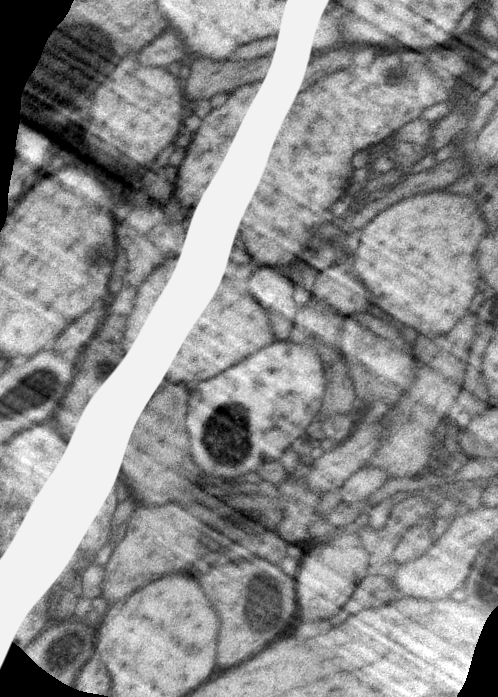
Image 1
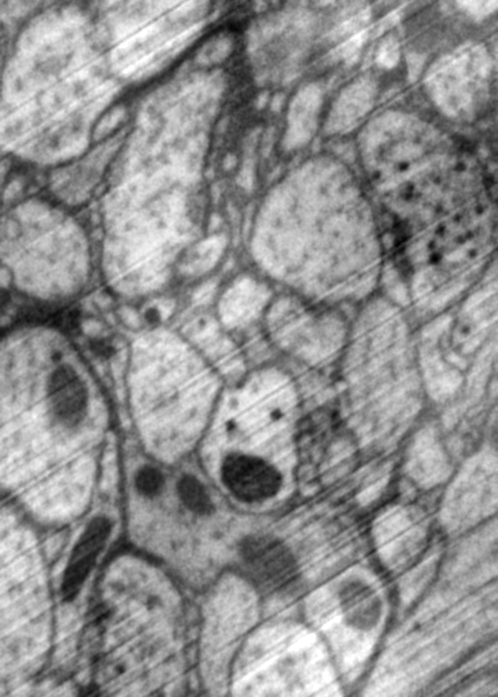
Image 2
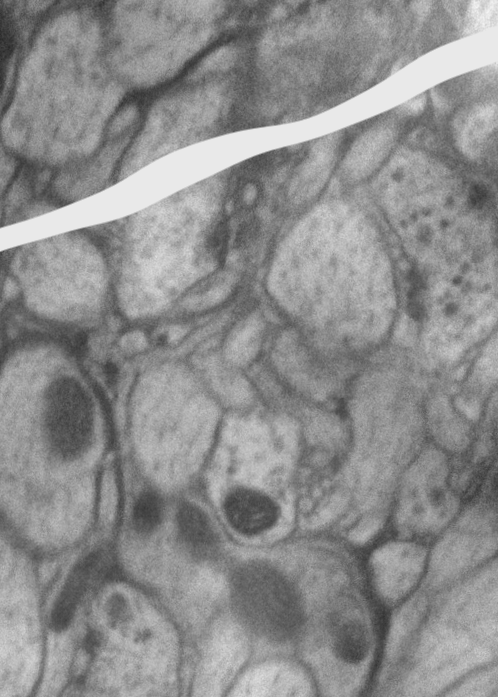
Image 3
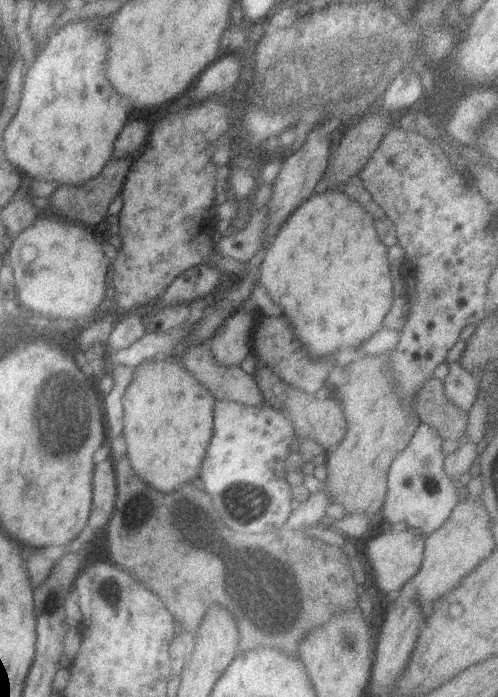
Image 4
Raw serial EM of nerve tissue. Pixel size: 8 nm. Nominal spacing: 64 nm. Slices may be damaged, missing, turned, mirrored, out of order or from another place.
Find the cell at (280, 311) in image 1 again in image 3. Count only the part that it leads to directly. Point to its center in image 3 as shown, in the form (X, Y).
(232, 389)

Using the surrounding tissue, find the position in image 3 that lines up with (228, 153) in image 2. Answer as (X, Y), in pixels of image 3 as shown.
(248, 184)

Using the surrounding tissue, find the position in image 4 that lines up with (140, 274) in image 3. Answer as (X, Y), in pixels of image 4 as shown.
(134, 259)

